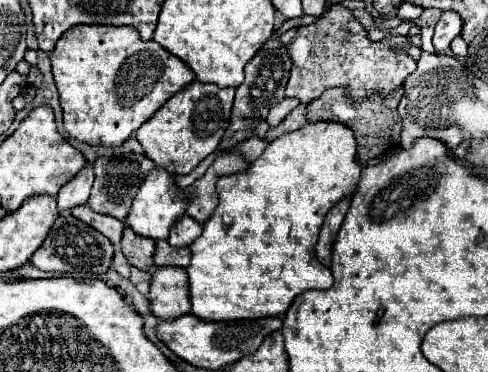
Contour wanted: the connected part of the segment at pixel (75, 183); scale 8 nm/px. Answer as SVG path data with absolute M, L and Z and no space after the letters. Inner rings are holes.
M85 165L69 183L65 183L59 189L59 193L57 193L59 211L73 209L77 205L85 205L87 199L89 199L89 191L91 191L93 179L95 179L93 167L91 165Z

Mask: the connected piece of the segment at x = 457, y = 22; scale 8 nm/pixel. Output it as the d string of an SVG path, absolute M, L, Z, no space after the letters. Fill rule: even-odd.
M445 11L441 19L435 25L435 35L433 35L433 45L437 53L445 53L449 49L449 43L453 37L461 33L461 17L453 11Z

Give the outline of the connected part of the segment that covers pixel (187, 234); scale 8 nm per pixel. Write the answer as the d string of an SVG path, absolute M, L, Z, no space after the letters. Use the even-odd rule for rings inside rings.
M183 215L169 231L169 239L167 243L171 247L185 247L185 245L191 245L203 231L203 225L197 223L195 219L191 219L189 215Z

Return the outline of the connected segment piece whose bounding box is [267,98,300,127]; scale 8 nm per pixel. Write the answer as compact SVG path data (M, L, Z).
M285 98L283 103L277 103L277 107L269 113L269 119L267 119L269 127L277 127L293 111L293 107L297 107L299 104L300 101L296 98Z

